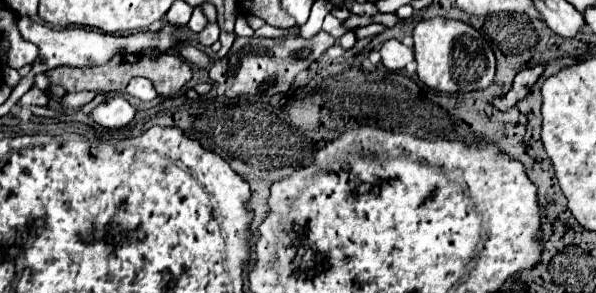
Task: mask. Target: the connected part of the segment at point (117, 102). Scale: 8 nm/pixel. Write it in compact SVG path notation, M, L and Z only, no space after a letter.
M113 96L95 106L91 118L103 128L125 128L135 116L135 108L125 96Z

